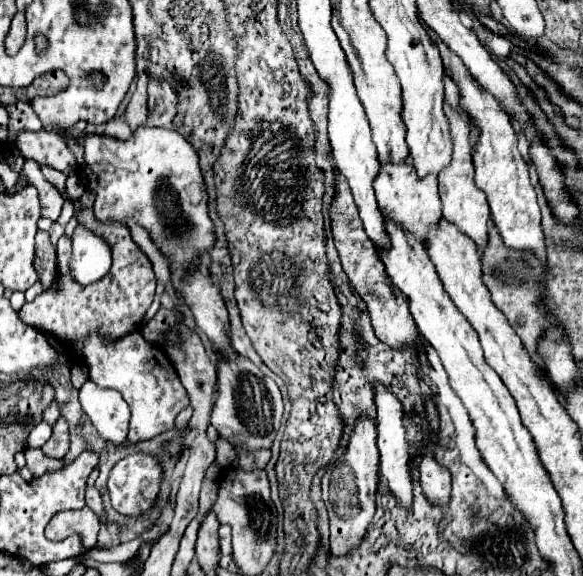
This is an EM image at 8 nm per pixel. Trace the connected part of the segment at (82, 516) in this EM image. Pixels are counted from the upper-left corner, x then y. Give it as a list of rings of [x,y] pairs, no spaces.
[[[85,506],[81,510],[59,512],[57,516],[53,516],[45,528],[45,536],[49,540],[63,540],[71,534],[79,534],[83,546],[93,548],[97,544],[99,528],[101,528],[99,518],[93,514],[89,506]]]

